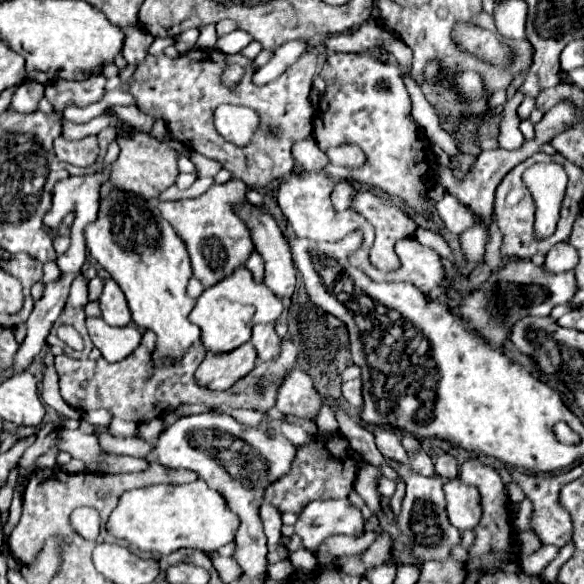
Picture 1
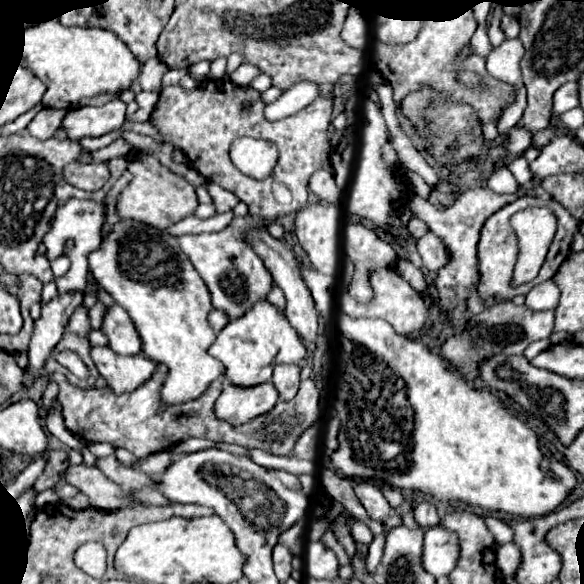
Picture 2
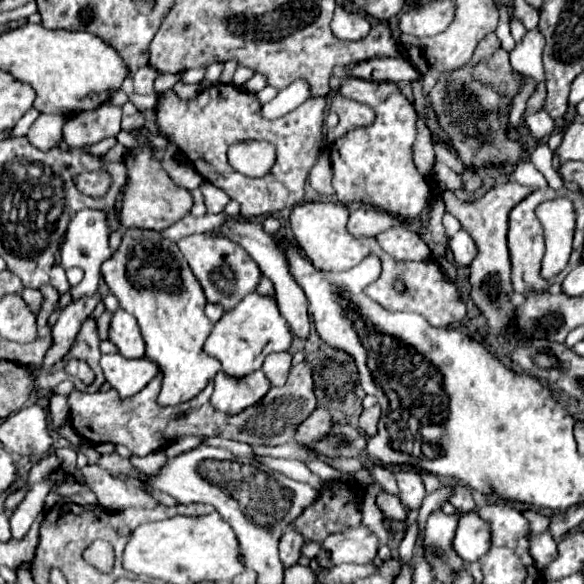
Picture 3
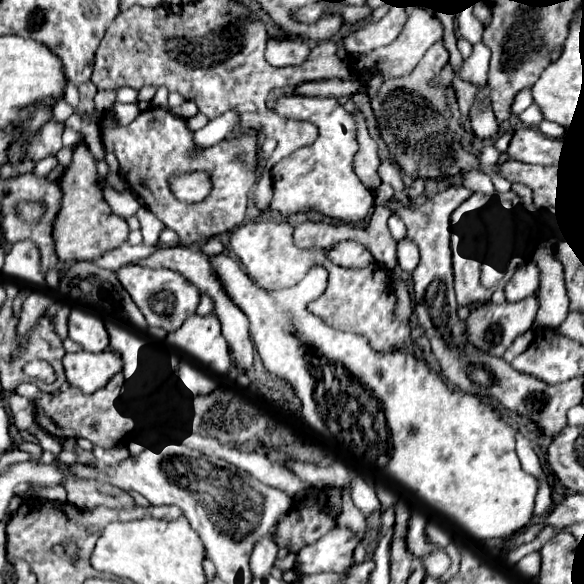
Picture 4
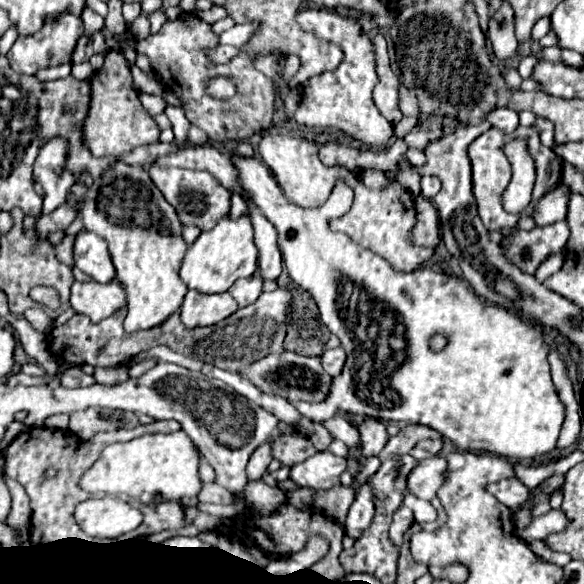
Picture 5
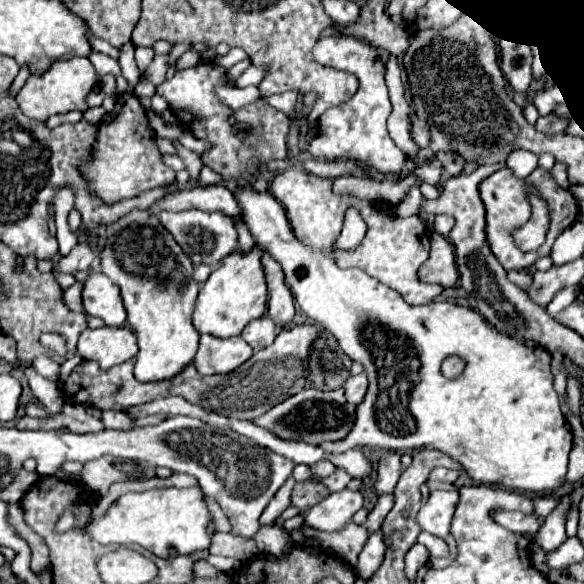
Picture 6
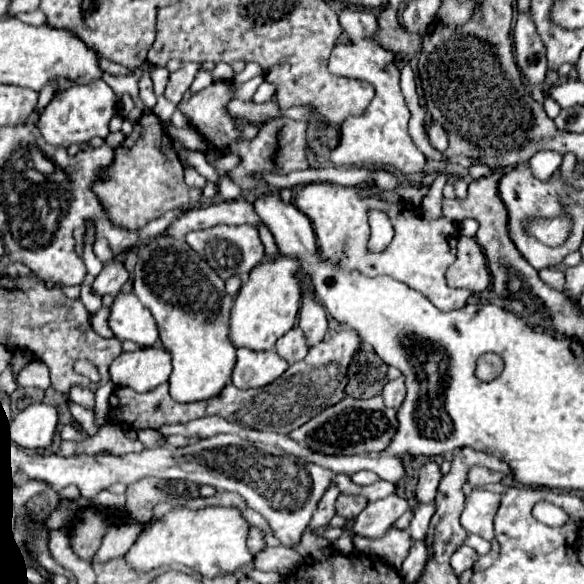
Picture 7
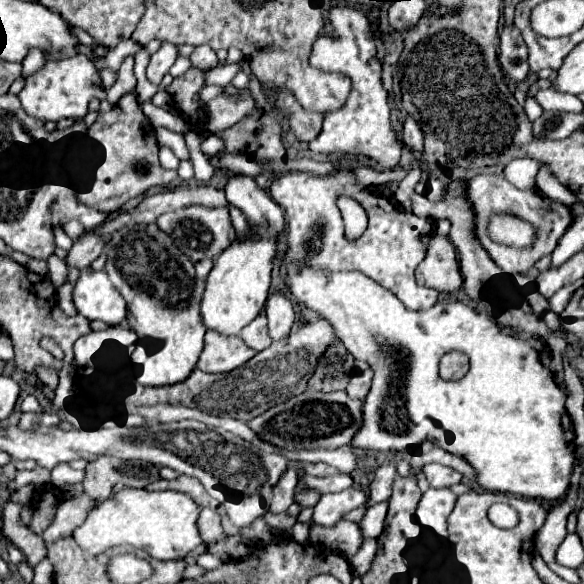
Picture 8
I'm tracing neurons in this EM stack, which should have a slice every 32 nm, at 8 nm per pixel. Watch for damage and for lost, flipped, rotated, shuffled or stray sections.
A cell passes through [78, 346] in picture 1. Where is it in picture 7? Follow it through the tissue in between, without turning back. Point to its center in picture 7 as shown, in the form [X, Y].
[85, 367]

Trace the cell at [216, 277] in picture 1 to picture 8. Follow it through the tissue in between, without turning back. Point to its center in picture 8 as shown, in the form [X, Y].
[201, 233]

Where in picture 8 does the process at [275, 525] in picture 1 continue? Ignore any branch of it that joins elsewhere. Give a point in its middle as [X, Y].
[284, 495]

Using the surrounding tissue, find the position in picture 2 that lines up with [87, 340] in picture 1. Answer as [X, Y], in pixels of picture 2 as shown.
[94, 368]

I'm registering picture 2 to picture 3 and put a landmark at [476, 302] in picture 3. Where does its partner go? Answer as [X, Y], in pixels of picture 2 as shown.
[439, 310]

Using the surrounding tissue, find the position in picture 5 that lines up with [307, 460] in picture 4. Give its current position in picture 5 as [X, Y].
[295, 395]

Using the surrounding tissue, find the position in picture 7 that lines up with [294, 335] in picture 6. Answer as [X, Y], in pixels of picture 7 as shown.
[328, 345]

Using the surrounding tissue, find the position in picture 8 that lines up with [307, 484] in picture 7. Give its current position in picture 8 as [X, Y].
[265, 472]

